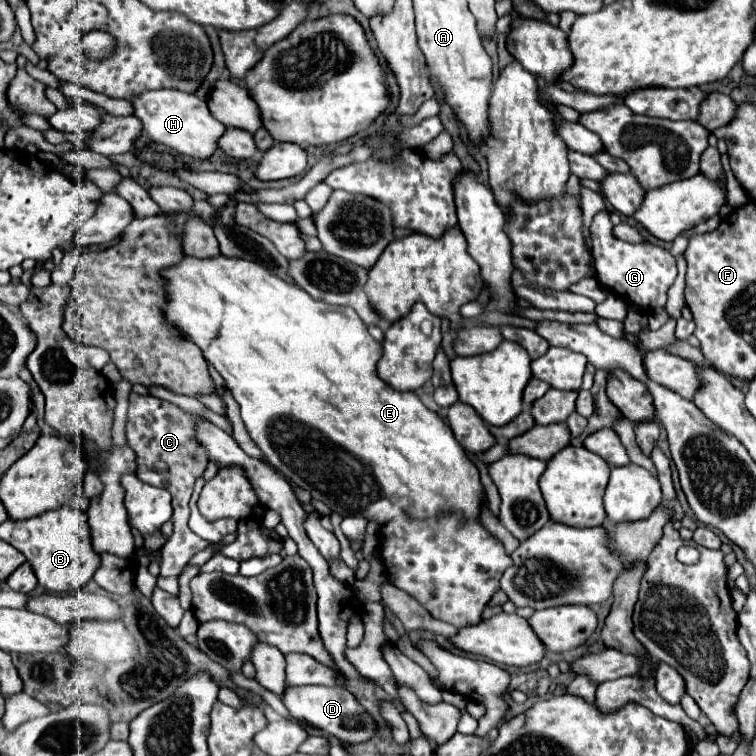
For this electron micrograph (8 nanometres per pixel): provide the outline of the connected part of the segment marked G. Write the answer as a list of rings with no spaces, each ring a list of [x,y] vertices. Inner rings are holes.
[[[599,212],[593,216],[591,224],[591,238],[593,238],[593,256],[595,256],[595,278],[615,292],[617,296],[629,298],[633,306],[639,306],[643,310],[661,308],[667,302],[667,290],[671,288],[677,266],[675,258],[669,250],[653,244],[629,244],[623,240],[617,240],[613,236],[613,224],[609,220],[609,212]]]

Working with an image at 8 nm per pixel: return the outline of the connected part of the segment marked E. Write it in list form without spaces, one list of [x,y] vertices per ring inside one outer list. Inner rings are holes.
[[[183,256],[181,264],[175,264],[173,268],[165,268],[165,306],[163,306],[165,320],[173,324],[173,328],[179,328],[179,334],[197,344],[203,352],[203,358],[223,376],[227,390],[235,398],[235,402],[241,408],[241,418],[245,422],[245,428],[251,436],[251,440],[259,446],[265,460],[281,472],[287,480],[291,480],[295,486],[311,492],[313,498],[325,502],[329,508],[333,508],[341,516],[365,516],[367,520],[375,520],[378,524],[385,524],[391,520],[390,505],[401,504],[405,512],[411,518],[431,518],[441,508],[445,510],[457,510],[465,516],[465,520],[479,520],[479,504],[483,500],[483,486],[479,482],[479,470],[475,464],[465,456],[461,444],[455,440],[451,428],[435,414],[431,412],[415,392],[397,392],[389,384],[385,384],[377,372],[375,364],[383,354],[381,344],[367,332],[367,326],[361,322],[357,312],[353,308],[337,308],[331,304],[325,304],[321,300],[313,300],[305,290],[301,290],[295,284],[289,284],[281,280],[279,276],[273,276],[265,266],[245,260],[245,258],[229,258],[229,256],[213,256],[213,258],[197,258],[197,256]]]

